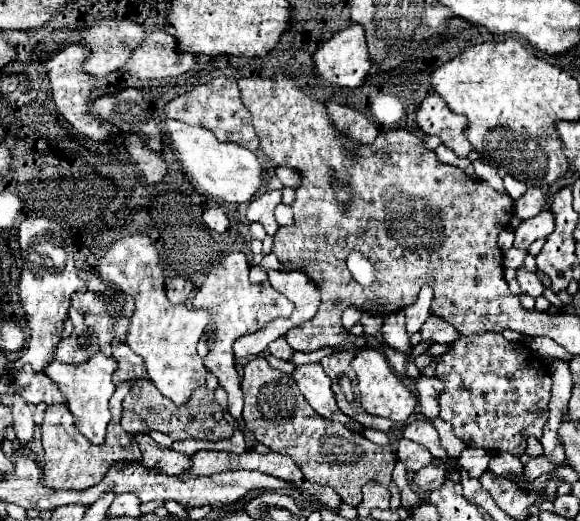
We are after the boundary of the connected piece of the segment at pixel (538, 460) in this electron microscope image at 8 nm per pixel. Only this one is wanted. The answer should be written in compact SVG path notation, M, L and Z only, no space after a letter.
M532 457L526 465L524 465L524 473L526 473L526 479L536 479L540 477L542 473L548 473L550 469L558 467L558 463L550 463L548 459L542 459L542 457Z

